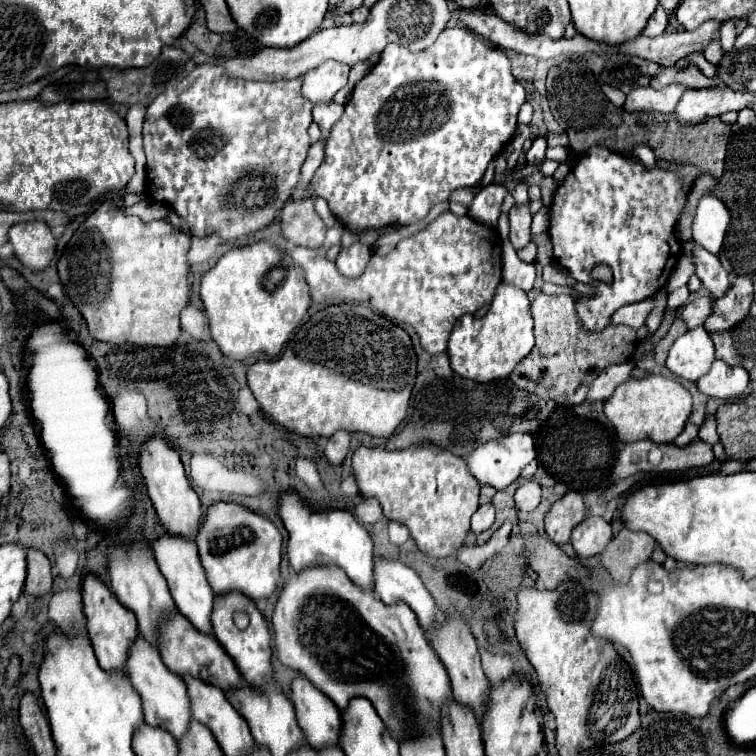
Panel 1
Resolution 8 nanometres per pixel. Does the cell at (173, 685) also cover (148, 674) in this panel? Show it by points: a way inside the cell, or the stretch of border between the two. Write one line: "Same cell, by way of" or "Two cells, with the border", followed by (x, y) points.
Same cell, by way of (161, 675)

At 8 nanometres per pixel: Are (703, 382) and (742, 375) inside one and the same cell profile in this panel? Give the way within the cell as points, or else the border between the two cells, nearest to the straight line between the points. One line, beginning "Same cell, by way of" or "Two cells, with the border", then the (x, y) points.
Same cell, by way of (737, 379)

